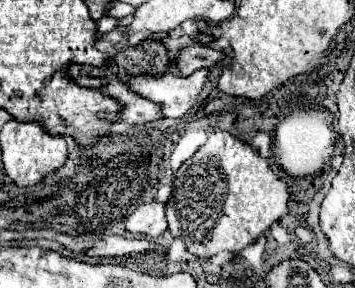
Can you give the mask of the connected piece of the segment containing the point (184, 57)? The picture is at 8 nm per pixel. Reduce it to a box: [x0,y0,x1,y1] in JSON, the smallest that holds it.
[174,44,224,76]

